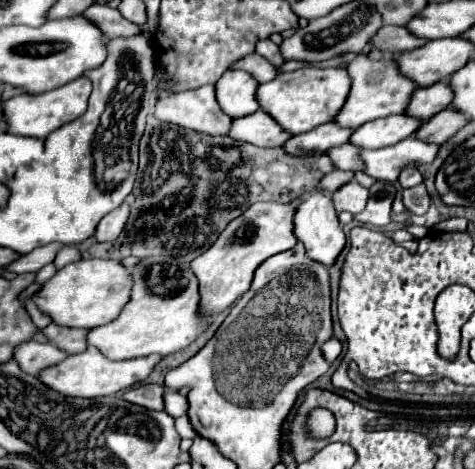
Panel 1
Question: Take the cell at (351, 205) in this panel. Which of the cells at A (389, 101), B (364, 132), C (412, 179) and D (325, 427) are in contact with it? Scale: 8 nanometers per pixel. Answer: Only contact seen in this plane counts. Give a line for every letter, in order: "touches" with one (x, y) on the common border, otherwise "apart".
A: apart
B: apart
C: apart
D: apart

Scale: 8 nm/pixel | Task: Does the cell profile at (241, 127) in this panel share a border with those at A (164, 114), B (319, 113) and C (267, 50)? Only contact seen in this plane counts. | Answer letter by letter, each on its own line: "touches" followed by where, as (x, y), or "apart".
A: touches (228, 127)
B: touches (275, 121)
C: apart

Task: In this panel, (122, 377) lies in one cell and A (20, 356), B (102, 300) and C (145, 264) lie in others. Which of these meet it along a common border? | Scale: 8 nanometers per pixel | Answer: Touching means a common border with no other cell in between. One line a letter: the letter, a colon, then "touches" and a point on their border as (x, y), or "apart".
A: touches (52, 364)
B: apart
C: touches (124, 359)

